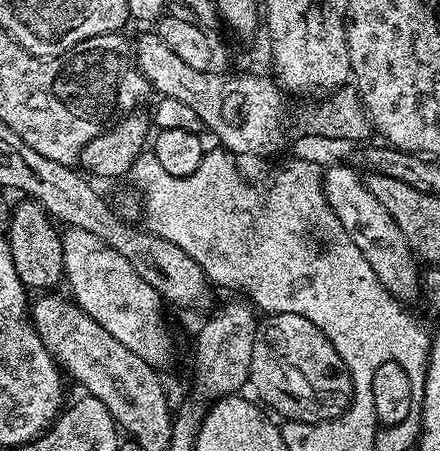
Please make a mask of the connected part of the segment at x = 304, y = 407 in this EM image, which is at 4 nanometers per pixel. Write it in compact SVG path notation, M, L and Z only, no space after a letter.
M268 313L256 324L249 385L259 392L258 400L272 414L280 413L280 418L289 421L334 422L351 408L349 371L333 343L305 315Z

